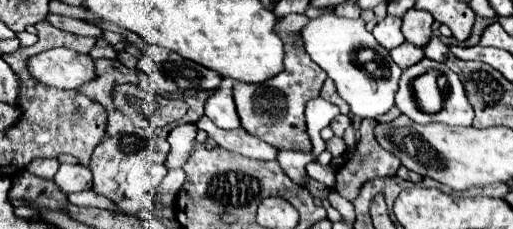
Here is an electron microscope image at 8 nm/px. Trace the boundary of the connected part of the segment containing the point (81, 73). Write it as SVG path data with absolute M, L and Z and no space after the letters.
M59 47L59 49L49 49L43 51L39 55L33 55L27 59L27 71L33 75L33 79L37 79L43 85L55 87L55 89L77 89L79 85L87 83L89 79L95 77L93 71L93 57L91 55L81 55L75 53L73 49L67 47Z

